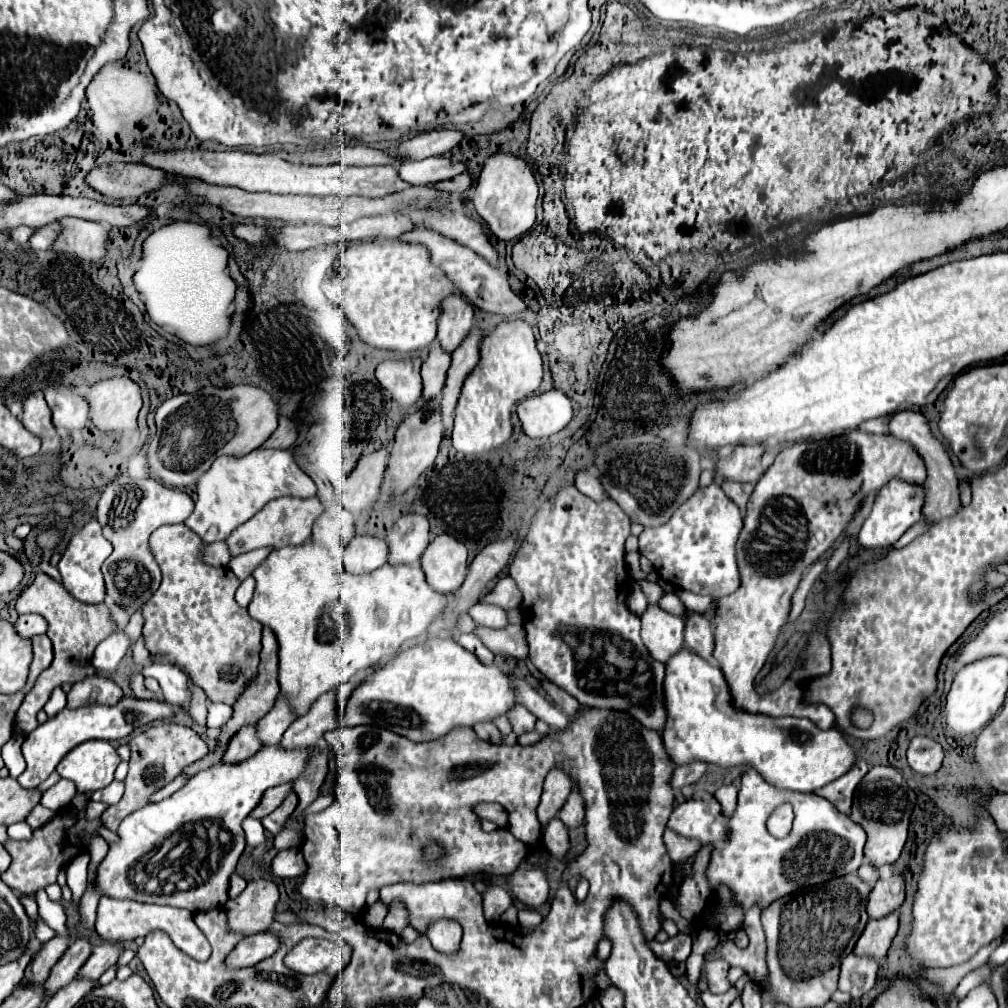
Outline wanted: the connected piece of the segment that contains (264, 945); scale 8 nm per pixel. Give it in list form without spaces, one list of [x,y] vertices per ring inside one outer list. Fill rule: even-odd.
[[[258,932],[258,934],[252,934],[252,936],[246,936],[242,938],[234,952],[228,954],[228,958],[224,960],[224,964],[232,970],[236,968],[248,968],[248,966],[254,966],[258,964],[260,960],[272,956],[280,946],[280,938],[272,932]]]

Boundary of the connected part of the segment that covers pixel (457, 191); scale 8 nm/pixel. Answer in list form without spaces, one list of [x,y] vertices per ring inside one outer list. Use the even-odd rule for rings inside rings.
[[[460,174],[460,176],[452,178],[452,180],[444,180],[444,182],[434,184],[434,188],[444,190],[444,192],[450,192],[450,194],[454,194],[454,196],[460,196],[460,194],[466,192],[470,186],[472,186],[472,174]]]

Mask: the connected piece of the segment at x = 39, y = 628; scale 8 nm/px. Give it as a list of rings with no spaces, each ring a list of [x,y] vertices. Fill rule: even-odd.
[[[22,614],[18,618],[18,622],[14,624],[16,632],[22,636],[22,638],[32,638],[32,636],[40,636],[40,634],[46,634],[48,630],[48,622],[36,614]]]

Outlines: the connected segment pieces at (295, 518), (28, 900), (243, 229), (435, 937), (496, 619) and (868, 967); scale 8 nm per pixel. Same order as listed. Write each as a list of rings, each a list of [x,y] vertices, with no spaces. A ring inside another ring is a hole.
[[[280,496],[276,500],[270,500],[256,516],[252,516],[248,522],[238,526],[228,540],[224,540],[230,548],[232,556],[262,548],[262,546],[274,546],[274,548],[284,548],[290,544],[304,544],[312,536],[312,526],[314,520],[322,514],[324,506],[322,502],[312,496],[312,498],[292,498],[292,496]]]
[[[22,895],[21,902],[33,925],[38,917],[38,906],[31,895]]]
[[[236,224],[234,226],[234,234],[250,244],[258,244],[262,242],[262,236],[268,232],[270,228],[262,228],[262,226],[254,226],[254,224]]]
[[[436,920],[428,924],[428,938],[440,952],[456,952],[462,940],[462,928],[456,920]]]
[[[476,604],[470,608],[470,616],[478,626],[488,626],[488,628],[504,628],[508,624],[508,616],[502,608],[496,608],[492,604]]]
[[[850,954],[842,960],[838,990],[848,992],[852,996],[852,1000],[856,1000],[856,998],[860,998],[862,994],[866,994],[868,990],[874,988],[876,972],[878,972],[876,960],[858,958],[858,956]]]

